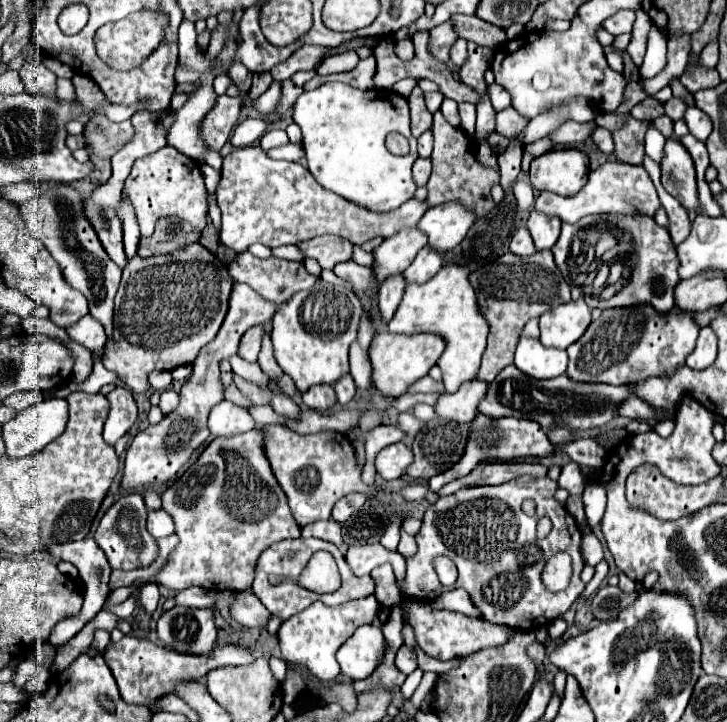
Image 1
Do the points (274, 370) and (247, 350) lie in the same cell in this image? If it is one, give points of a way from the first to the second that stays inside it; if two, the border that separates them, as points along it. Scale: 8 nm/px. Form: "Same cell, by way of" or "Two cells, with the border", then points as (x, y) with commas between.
Two cells, with the border (258, 362), (258, 356), (261, 350), (261, 343), (264, 332), (266, 332), (266, 330), (270, 327)

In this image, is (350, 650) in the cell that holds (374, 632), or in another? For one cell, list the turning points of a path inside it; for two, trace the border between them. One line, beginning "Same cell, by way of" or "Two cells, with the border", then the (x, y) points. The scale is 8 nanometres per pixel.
Same cell, by way of (360, 640)

